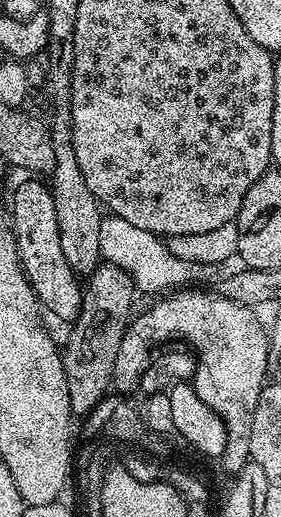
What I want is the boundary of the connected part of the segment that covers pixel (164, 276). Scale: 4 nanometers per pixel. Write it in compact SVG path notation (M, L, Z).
M117 217L111 218L111 220L111 223L109 220L104 221L100 225L101 258L105 260L105 262L124 269L124 273L128 273L132 277L135 288L137 288L139 292L162 291L158 293L170 293L175 289L185 288L187 285L210 285L224 277L232 277L234 275L235 268L231 266L230 263L196 265L196 261L180 261L180 257L173 256L173 254L169 252L166 243L159 238L159 236L153 235L148 229L140 229L137 225L131 225L129 221L124 221Z

